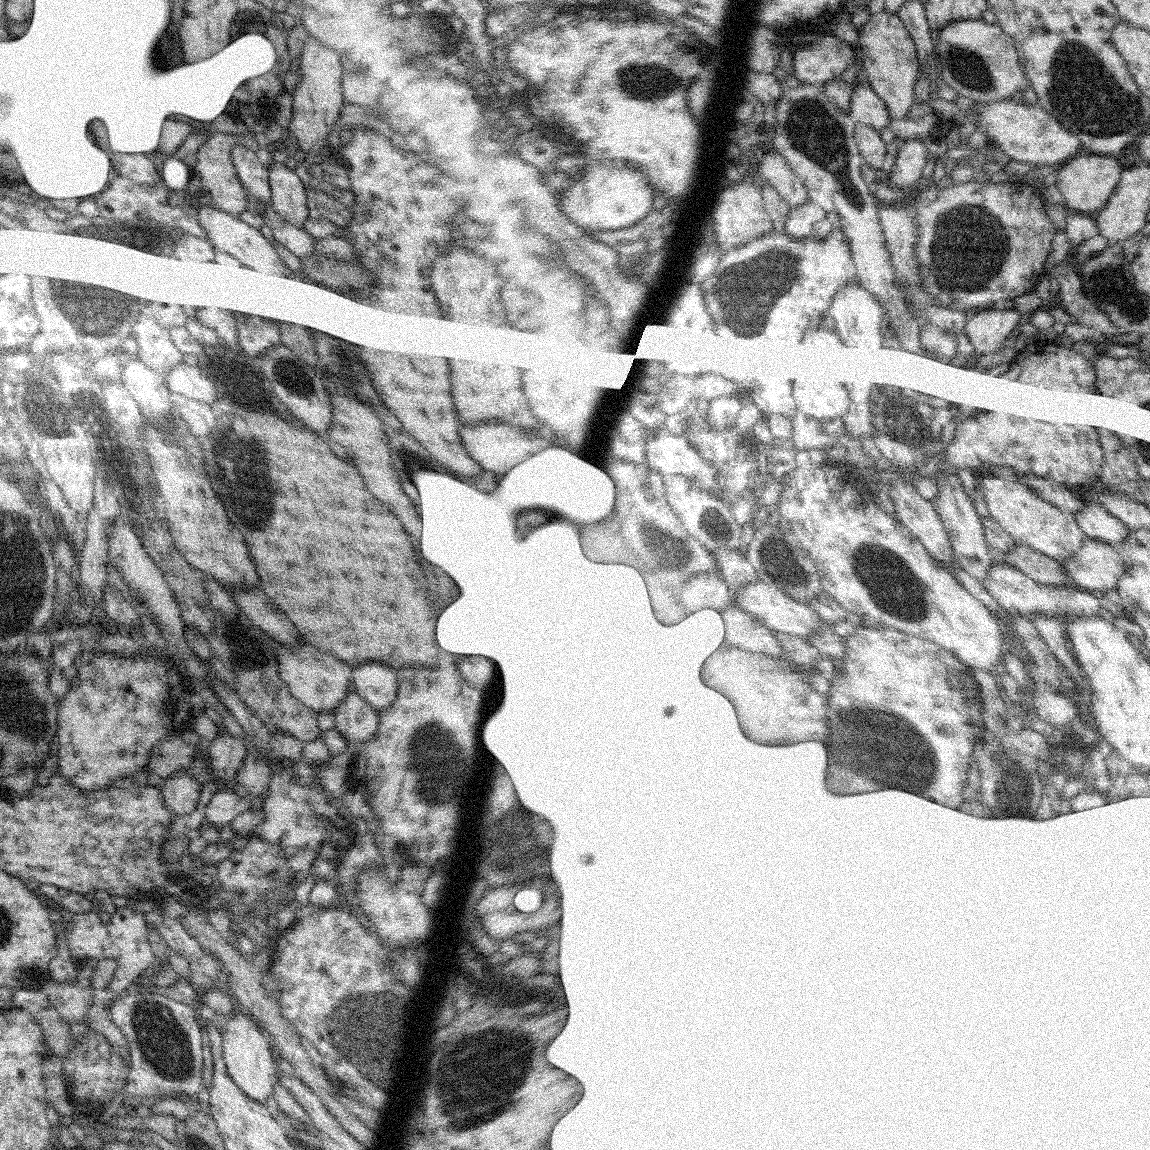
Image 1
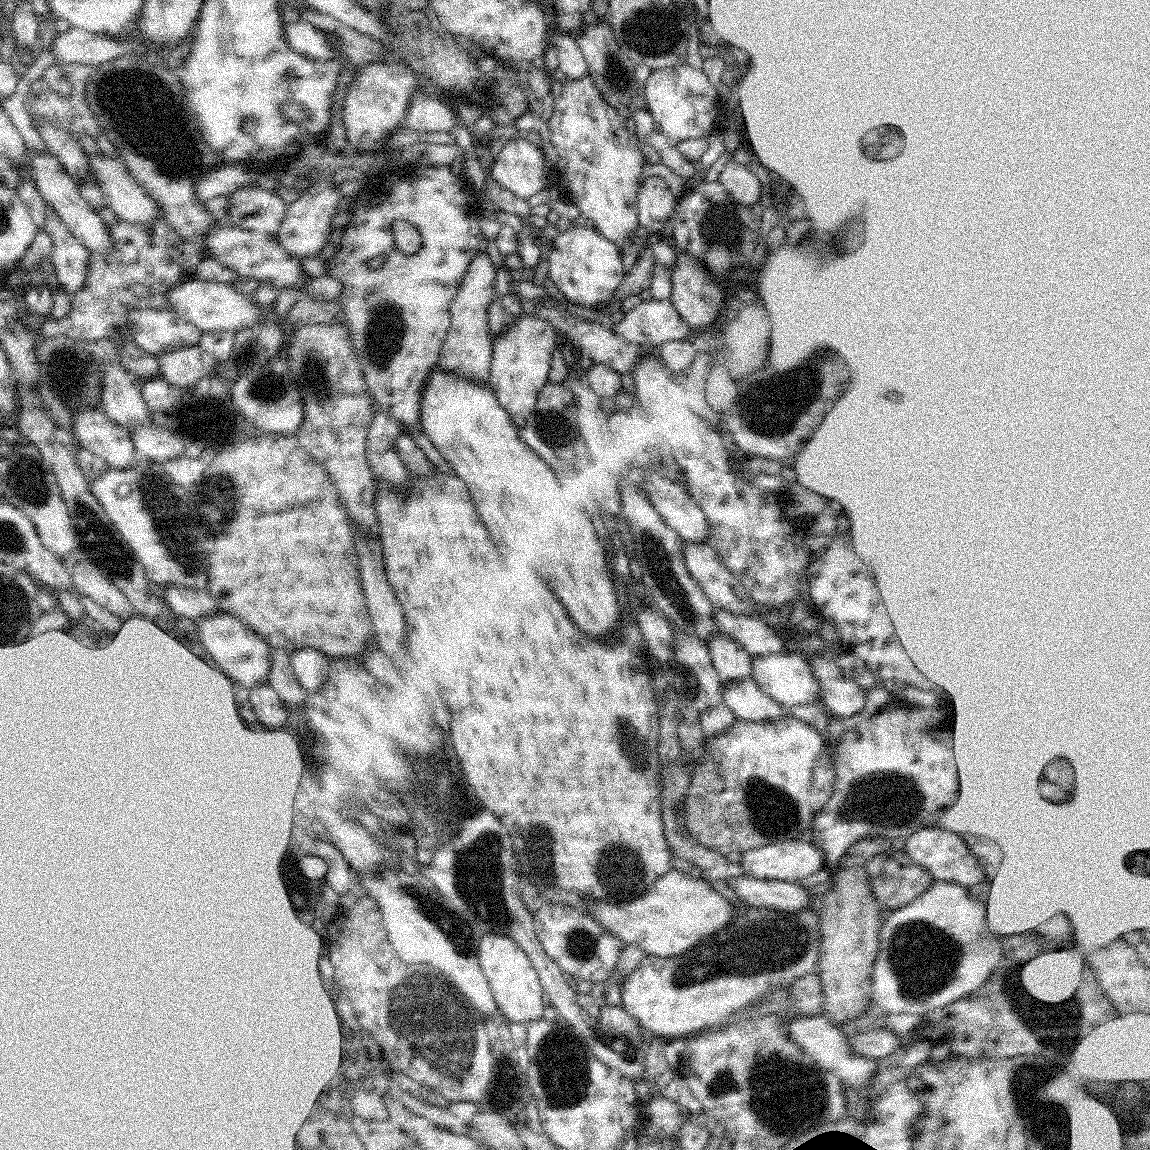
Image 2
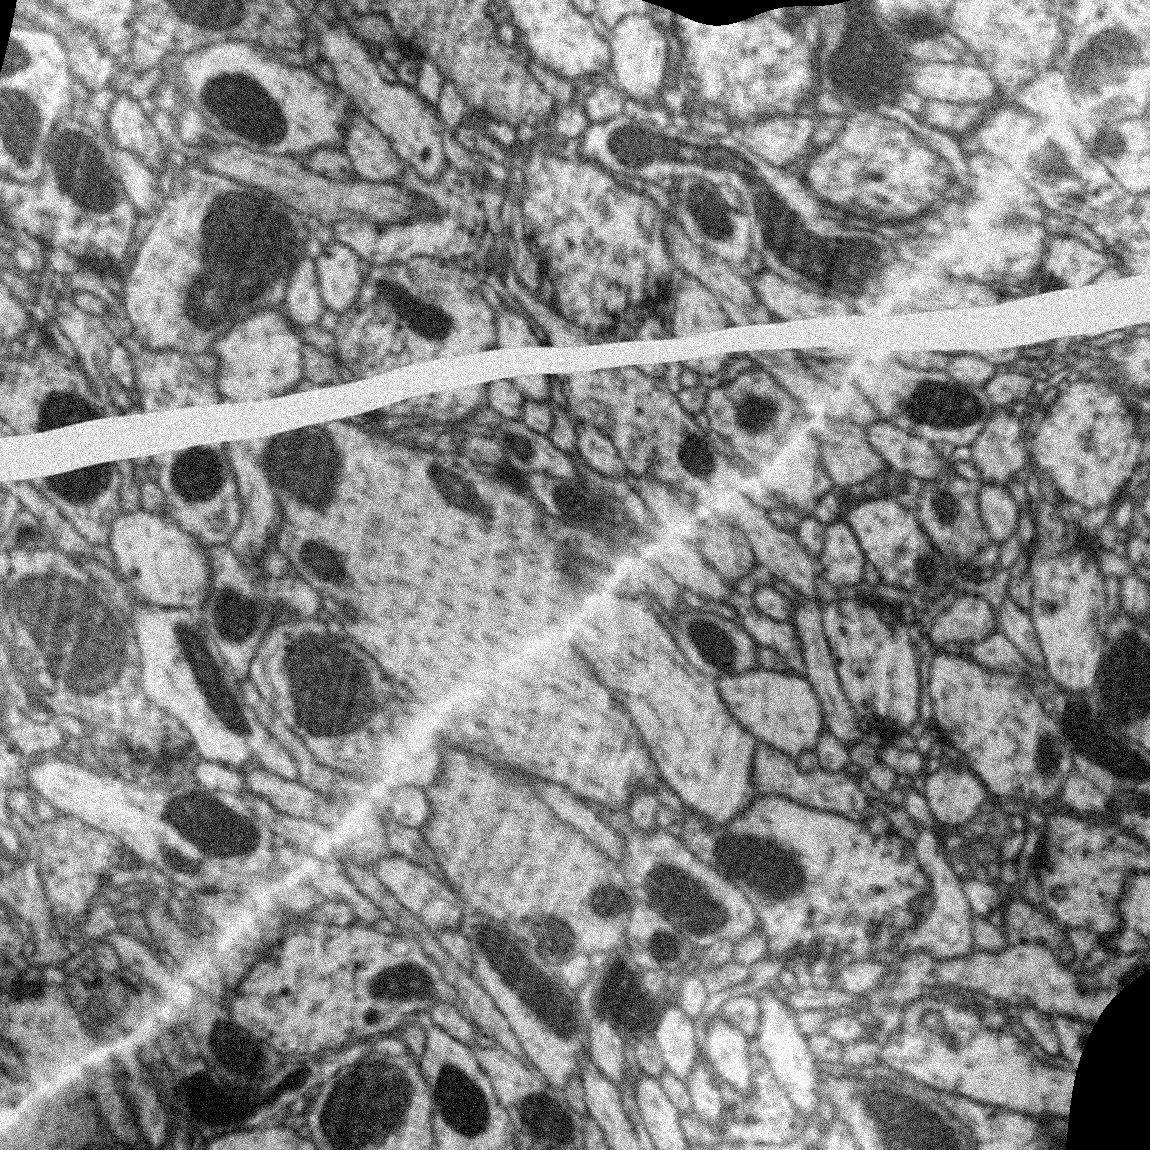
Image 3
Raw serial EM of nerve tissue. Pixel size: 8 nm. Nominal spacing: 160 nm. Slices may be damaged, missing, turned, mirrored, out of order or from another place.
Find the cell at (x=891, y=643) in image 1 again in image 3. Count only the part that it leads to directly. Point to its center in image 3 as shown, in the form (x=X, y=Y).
(x=460, y=225)

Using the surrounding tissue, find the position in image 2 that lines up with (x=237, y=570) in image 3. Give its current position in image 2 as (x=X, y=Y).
(x=512, y=897)

